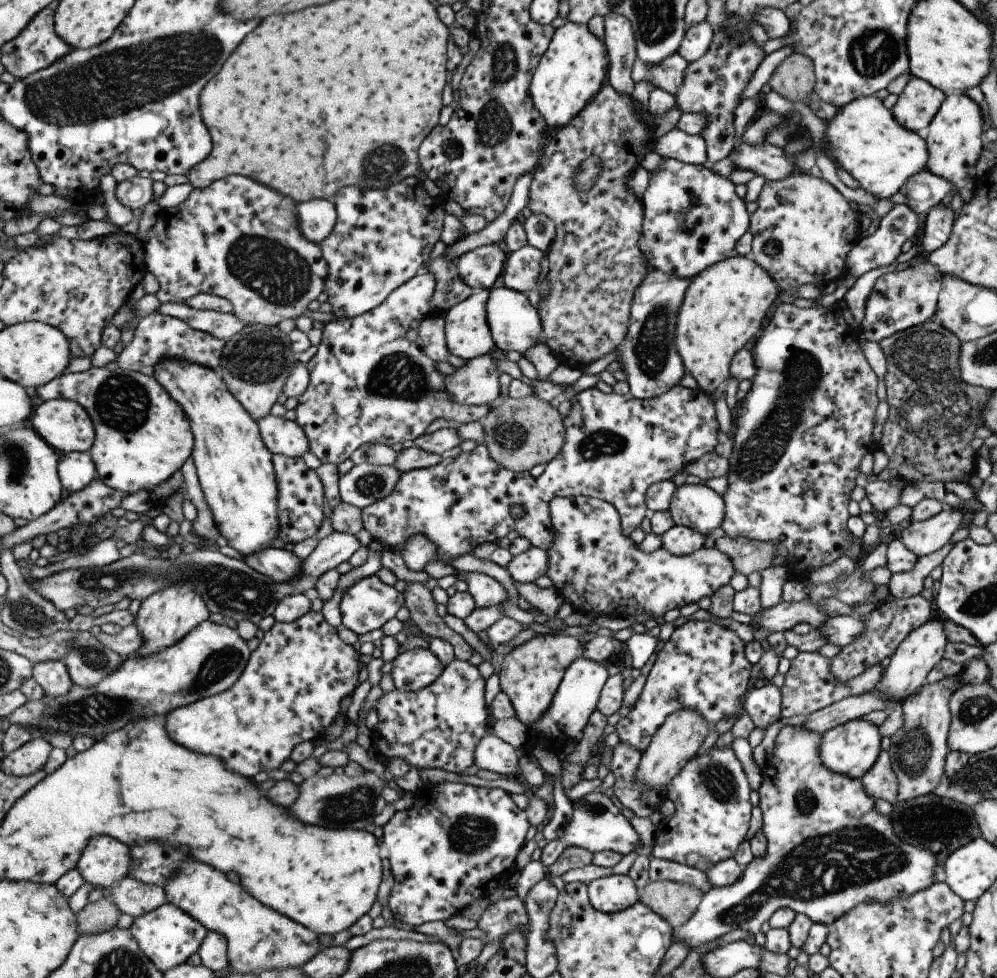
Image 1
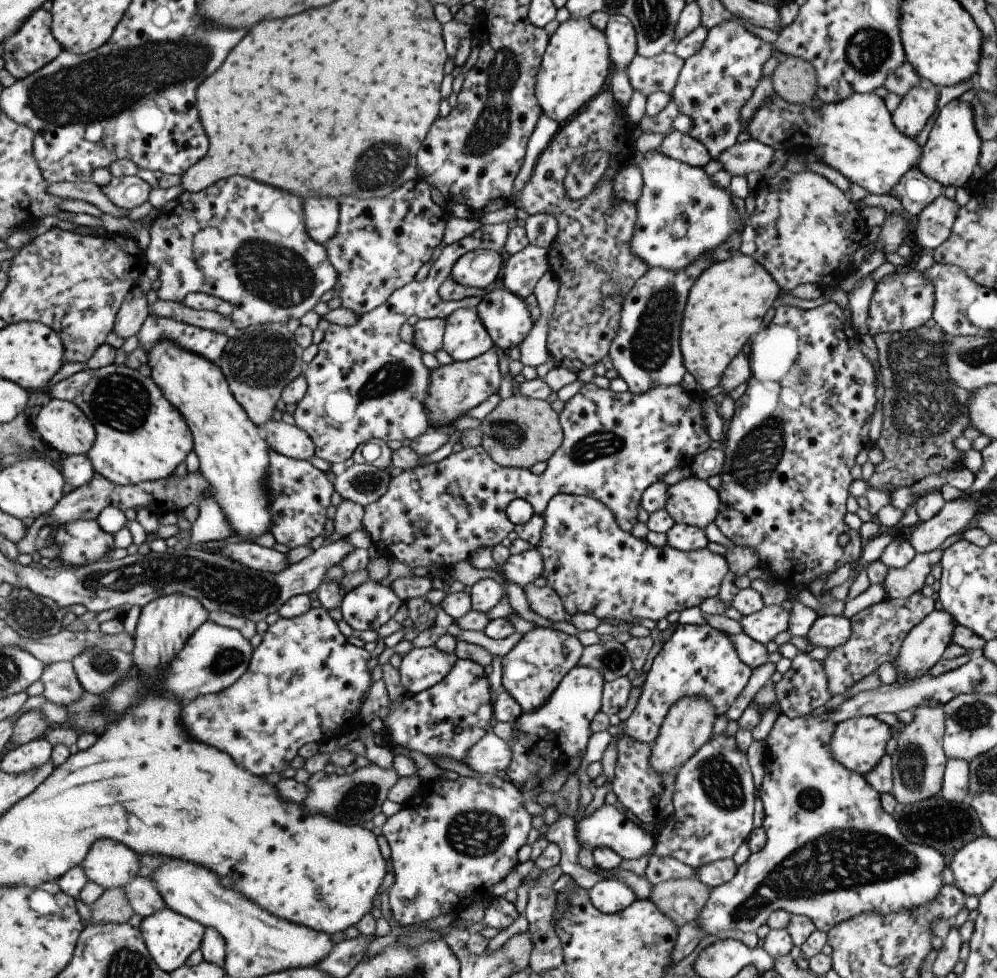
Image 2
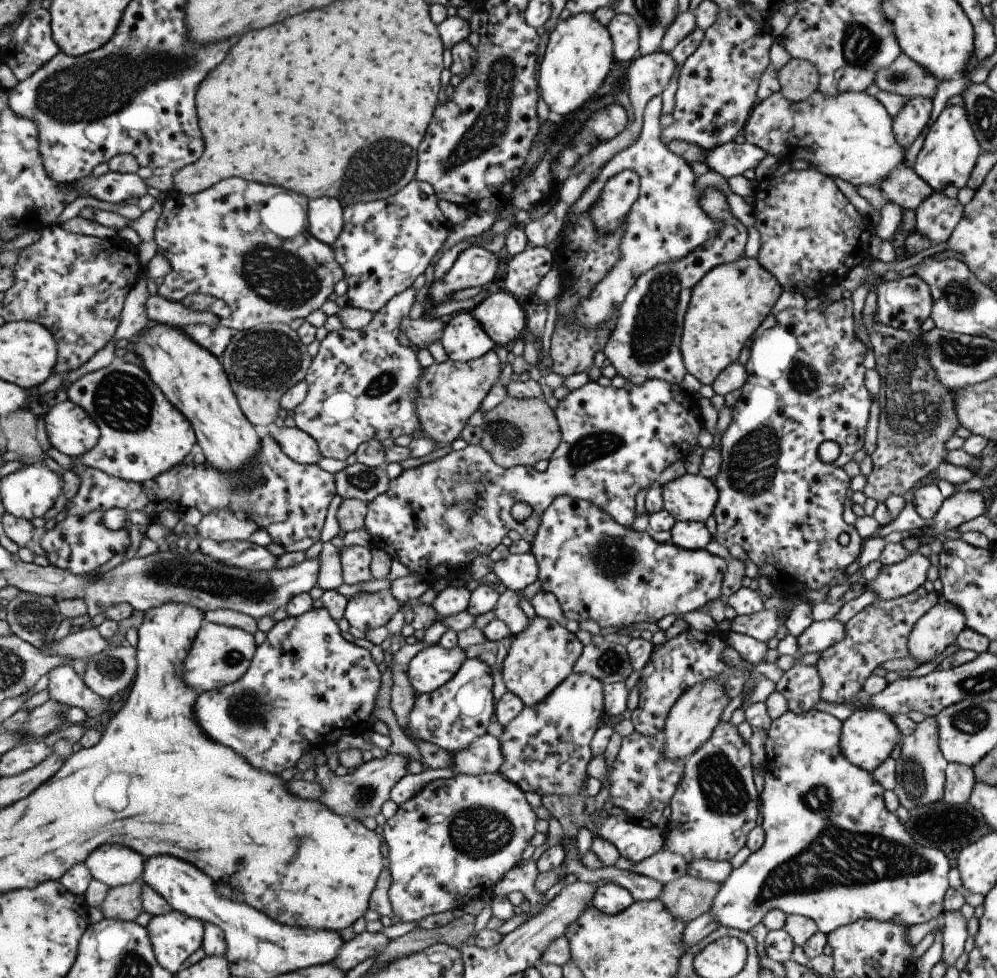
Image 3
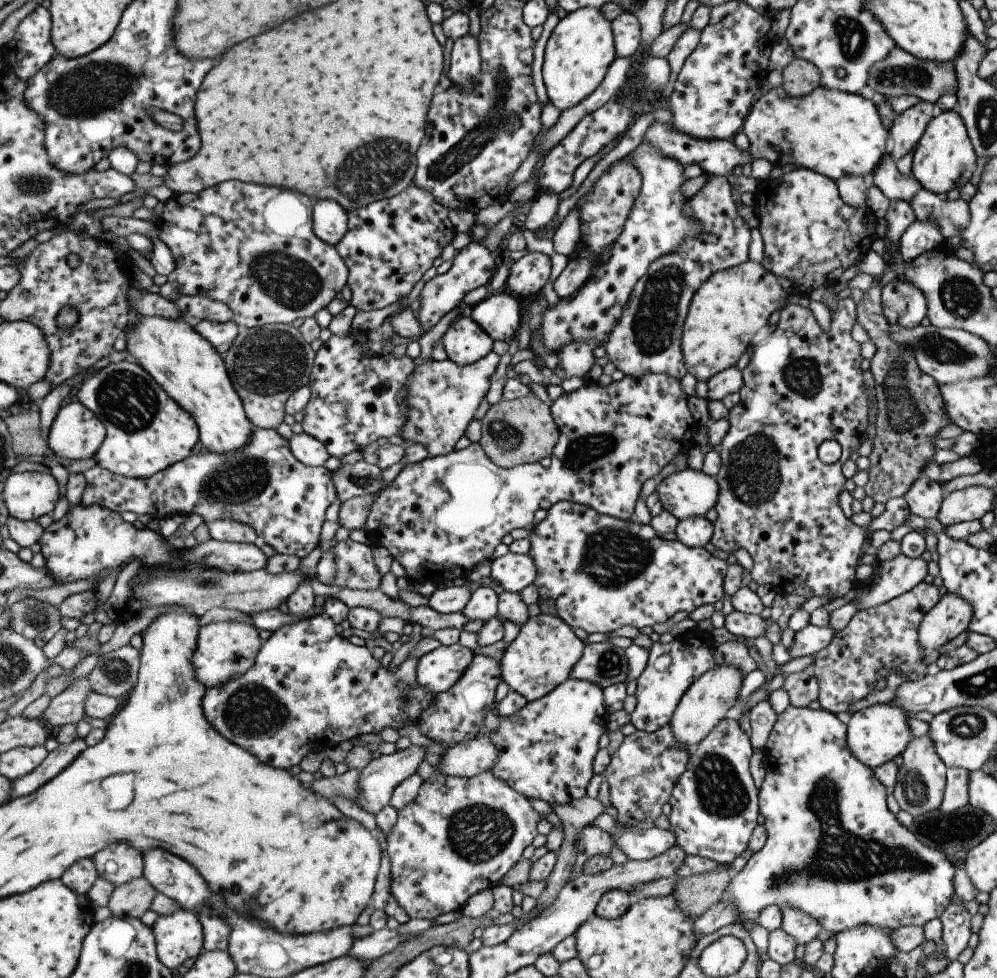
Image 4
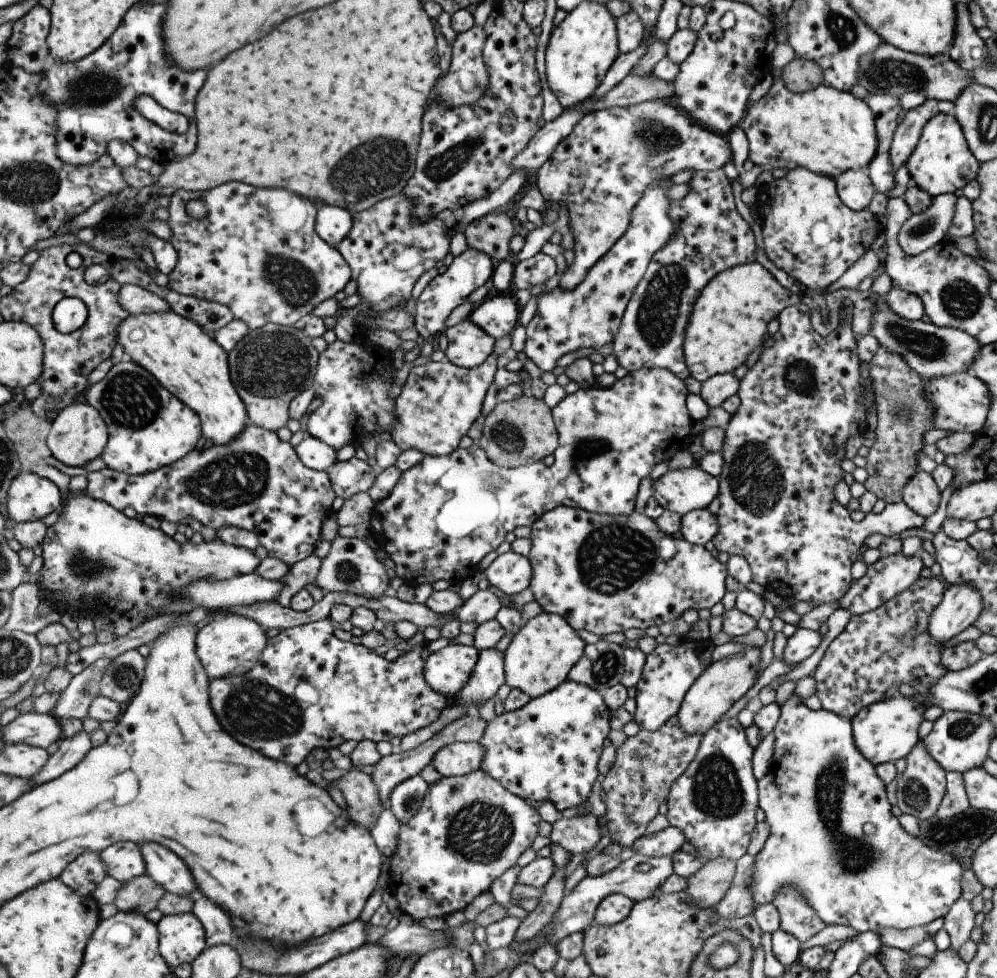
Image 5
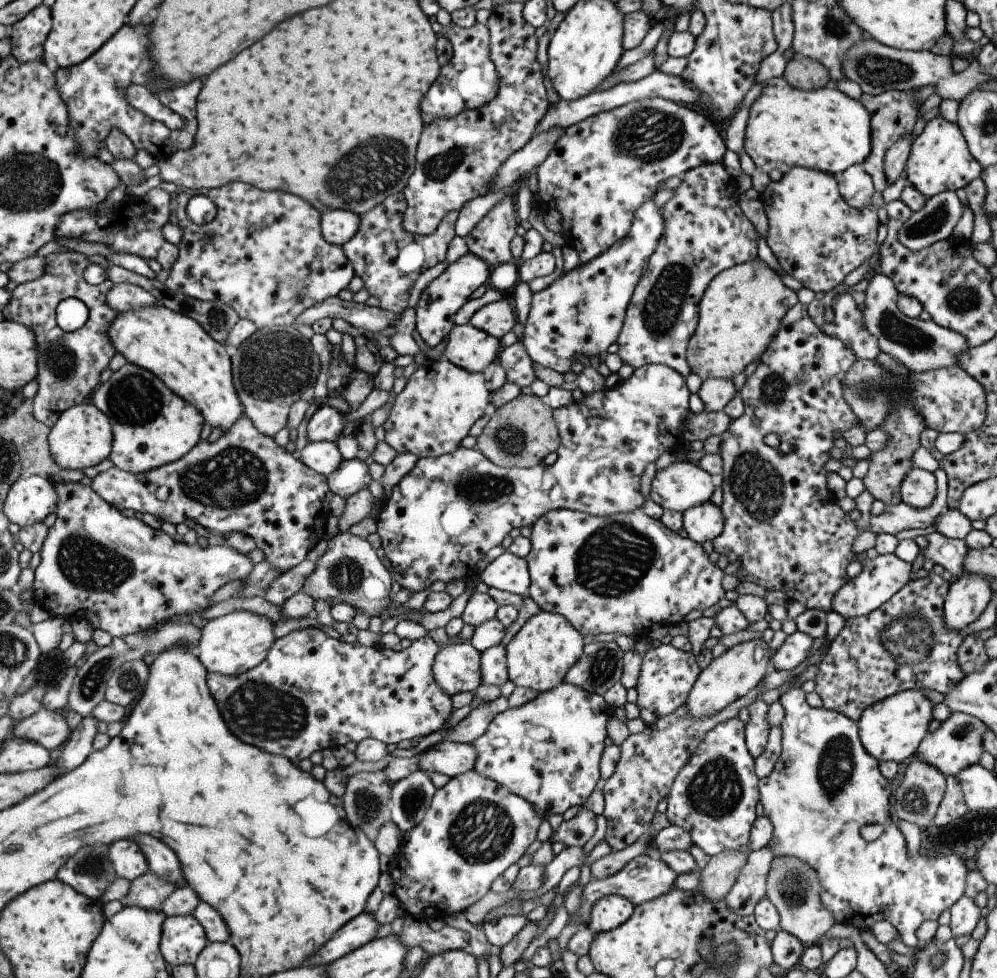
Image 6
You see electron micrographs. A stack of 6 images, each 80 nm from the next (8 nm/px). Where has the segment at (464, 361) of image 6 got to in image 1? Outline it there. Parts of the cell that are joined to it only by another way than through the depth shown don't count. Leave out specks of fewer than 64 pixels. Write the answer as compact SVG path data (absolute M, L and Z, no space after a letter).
M488 289L476 290L471 296L454 304L443 314L444 341L448 354L453 354L463 361L469 361L472 358L487 354L493 348L494 342L486 321L485 303L488 300L488 294Z

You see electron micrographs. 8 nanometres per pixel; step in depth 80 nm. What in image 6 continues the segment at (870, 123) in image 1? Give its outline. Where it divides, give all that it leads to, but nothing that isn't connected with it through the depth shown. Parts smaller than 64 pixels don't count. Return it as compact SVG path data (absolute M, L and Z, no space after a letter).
M769 78L761 94L749 107L743 148L757 172L768 174L773 169L787 172L791 167L802 167L839 176L849 166L863 163L871 150L870 115L859 100L851 100L833 85L811 91L797 90L780 78Z

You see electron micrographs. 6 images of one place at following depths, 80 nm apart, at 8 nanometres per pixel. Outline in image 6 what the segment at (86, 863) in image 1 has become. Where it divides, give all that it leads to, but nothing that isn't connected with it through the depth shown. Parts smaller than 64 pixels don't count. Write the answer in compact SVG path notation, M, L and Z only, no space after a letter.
M121 840L110 846L111 862L115 866L115 872L119 878L127 881L135 881L135 878L143 877L150 873L150 864L146 855L133 840Z

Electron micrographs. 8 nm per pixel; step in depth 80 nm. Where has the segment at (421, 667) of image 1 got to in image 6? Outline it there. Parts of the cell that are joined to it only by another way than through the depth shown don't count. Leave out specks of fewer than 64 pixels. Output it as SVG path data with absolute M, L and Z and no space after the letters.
M469 642L446 646L433 656L431 678L449 697L473 692L480 686L479 658L480 653Z

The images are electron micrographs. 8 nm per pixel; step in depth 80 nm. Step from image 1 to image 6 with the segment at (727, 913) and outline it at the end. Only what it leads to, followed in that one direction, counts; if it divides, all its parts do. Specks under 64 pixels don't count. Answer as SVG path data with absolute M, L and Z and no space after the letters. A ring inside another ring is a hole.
M799 686L792 688L785 693L780 694L778 702L783 707L783 720L779 724L781 728L781 752L780 756L777 756L777 761L771 770L771 773L765 778L758 780L758 802L763 807L763 814L767 816L767 820L771 822L772 836L767 842L767 846L771 848L771 860L775 858L795 858L799 862L805 862L817 882L819 882L819 902L823 906L823 910L827 910L831 914L835 923L842 923L844 925L851 925L857 930L869 930L875 922L886 921L889 922L893 928L899 934L901 941L905 946L916 946L915 931L925 921L936 921L939 915L946 909L949 909L962 895L965 888L965 876L969 870L967 870L963 860L955 854L949 854L949 856L939 856L936 858L927 859L925 856L920 856L918 853L915 857L909 857L907 855L907 848L903 835L899 831L896 825L895 819L890 811L890 782L885 780L879 773L878 762L875 758L871 758L861 742L859 742L859 736L857 734L857 726L853 720L846 718L843 714L839 714L834 711L826 710L825 708L810 708L805 702L804 693L799 690ZM879 824L883 826L883 832L879 838L865 842L859 835L859 828L865 825Z

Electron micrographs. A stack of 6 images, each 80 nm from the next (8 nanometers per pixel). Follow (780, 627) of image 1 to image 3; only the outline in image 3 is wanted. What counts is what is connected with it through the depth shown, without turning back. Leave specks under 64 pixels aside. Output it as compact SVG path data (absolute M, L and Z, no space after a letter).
M775 609L751 613L750 615L735 615L729 623L728 632L739 633L766 643L779 628L779 619Z

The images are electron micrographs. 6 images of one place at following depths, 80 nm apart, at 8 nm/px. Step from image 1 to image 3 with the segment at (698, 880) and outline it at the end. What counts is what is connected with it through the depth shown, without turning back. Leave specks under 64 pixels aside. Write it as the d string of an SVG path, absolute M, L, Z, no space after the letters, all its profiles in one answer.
M663 849L646 859L634 862L630 871L636 875L656 880L663 885L677 876L685 875L686 863L680 854Z

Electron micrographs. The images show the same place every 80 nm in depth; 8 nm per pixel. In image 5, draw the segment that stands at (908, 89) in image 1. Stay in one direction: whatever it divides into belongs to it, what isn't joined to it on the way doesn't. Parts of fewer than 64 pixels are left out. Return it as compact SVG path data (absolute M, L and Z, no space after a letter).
M926 99L916 108L905 111L905 116L893 130L893 137L888 148L891 168L897 170L909 159L915 149L923 126L938 114L937 101Z

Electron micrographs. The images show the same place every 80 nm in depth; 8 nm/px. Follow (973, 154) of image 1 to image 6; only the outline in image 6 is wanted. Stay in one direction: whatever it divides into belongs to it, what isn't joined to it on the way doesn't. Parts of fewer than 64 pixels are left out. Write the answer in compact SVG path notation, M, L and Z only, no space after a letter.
M934 117L922 123L912 138L907 161L904 165L903 176L909 184L925 198L940 194L944 191L956 191L964 188L981 174L981 166L968 152L965 140L955 122L949 122Z

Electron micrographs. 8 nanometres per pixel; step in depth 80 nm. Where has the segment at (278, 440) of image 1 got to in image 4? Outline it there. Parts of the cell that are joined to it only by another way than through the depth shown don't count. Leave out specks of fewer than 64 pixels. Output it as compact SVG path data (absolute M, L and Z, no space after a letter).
M303 432L292 434L287 439L287 448L289 448L291 456L305 467L323 467L325 460L330 457L319 440Z

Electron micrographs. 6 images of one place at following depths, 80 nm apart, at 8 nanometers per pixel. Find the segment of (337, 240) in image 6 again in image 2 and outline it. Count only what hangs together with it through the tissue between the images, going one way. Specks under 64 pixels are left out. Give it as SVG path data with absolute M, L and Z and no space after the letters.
M333 197L305 199L302 204L302 220L311 240L324 245L336 233L338 202Z

